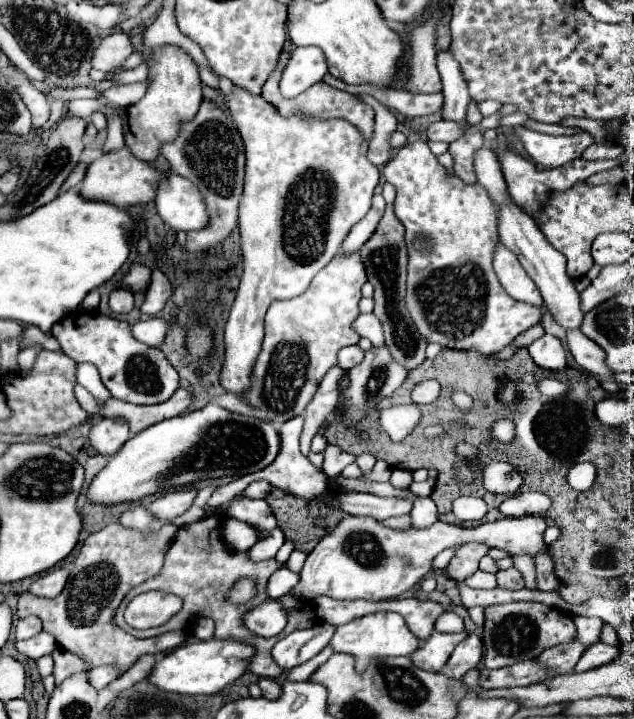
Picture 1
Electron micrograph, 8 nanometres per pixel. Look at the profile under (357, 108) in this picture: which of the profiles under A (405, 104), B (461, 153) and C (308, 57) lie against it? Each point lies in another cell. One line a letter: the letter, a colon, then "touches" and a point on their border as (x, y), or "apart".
A: touches (338, 88)
B: apart
C: touches (281, 77)

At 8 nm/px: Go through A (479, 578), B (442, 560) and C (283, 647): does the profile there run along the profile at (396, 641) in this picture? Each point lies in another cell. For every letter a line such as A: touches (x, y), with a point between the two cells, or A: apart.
A: apart
B: apart
C: touches (332, 636)

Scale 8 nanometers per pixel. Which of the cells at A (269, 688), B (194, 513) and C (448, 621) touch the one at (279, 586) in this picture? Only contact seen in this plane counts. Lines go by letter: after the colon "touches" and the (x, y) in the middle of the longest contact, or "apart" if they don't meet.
A: apart
B: apart
C: apart

